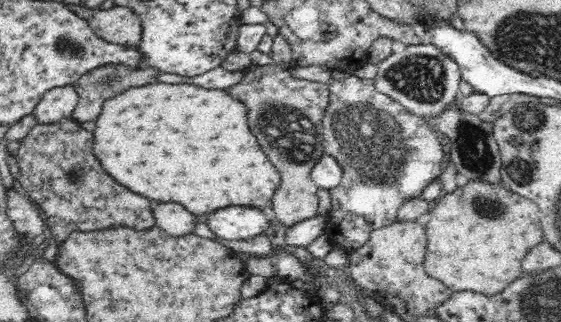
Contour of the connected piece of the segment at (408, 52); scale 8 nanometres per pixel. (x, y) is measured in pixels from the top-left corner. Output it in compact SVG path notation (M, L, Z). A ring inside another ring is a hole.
M435 42L407 45L400 53L392 52L386 59L377 63L377 73L374 79L378 91L388 94L405 105L410 113L420 116L438 113L444 105L457 102L464 92L458 62L446 50L440 49ZM438 65L440 65L440 77L436 79Z

